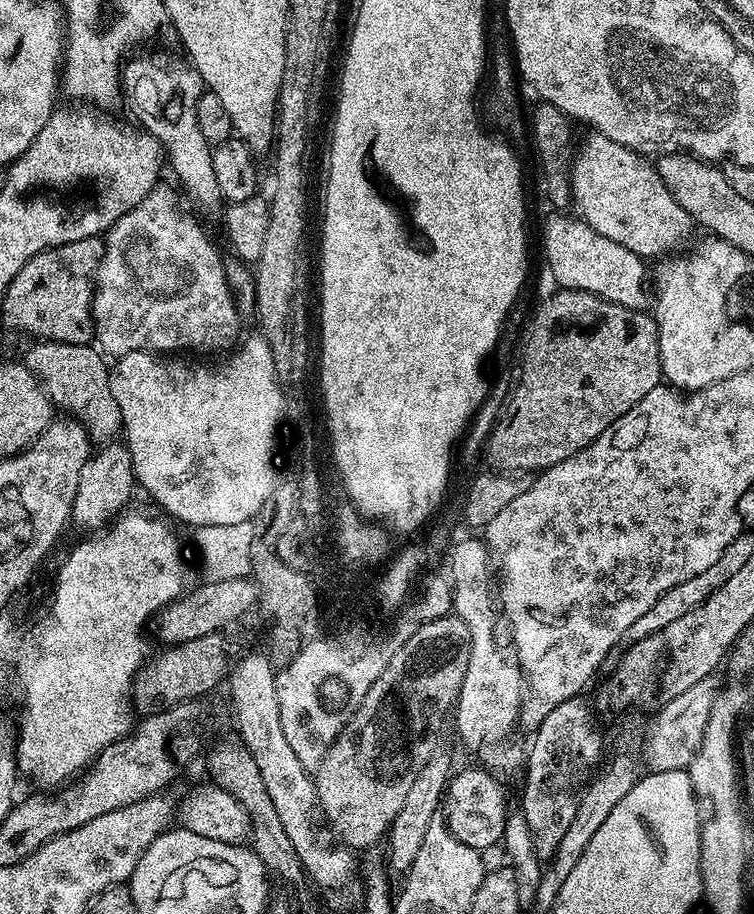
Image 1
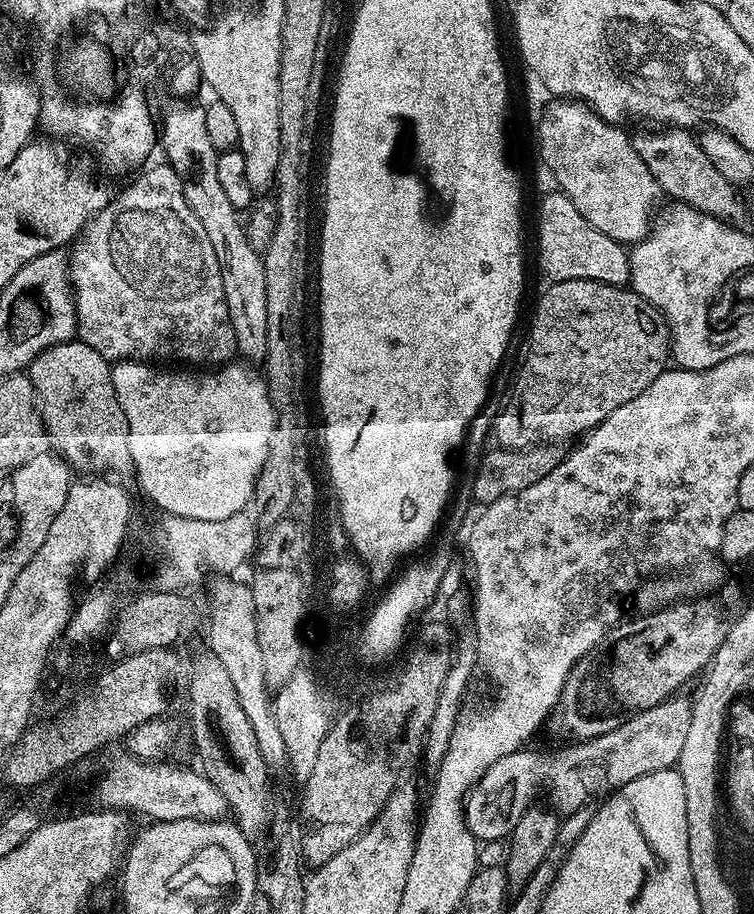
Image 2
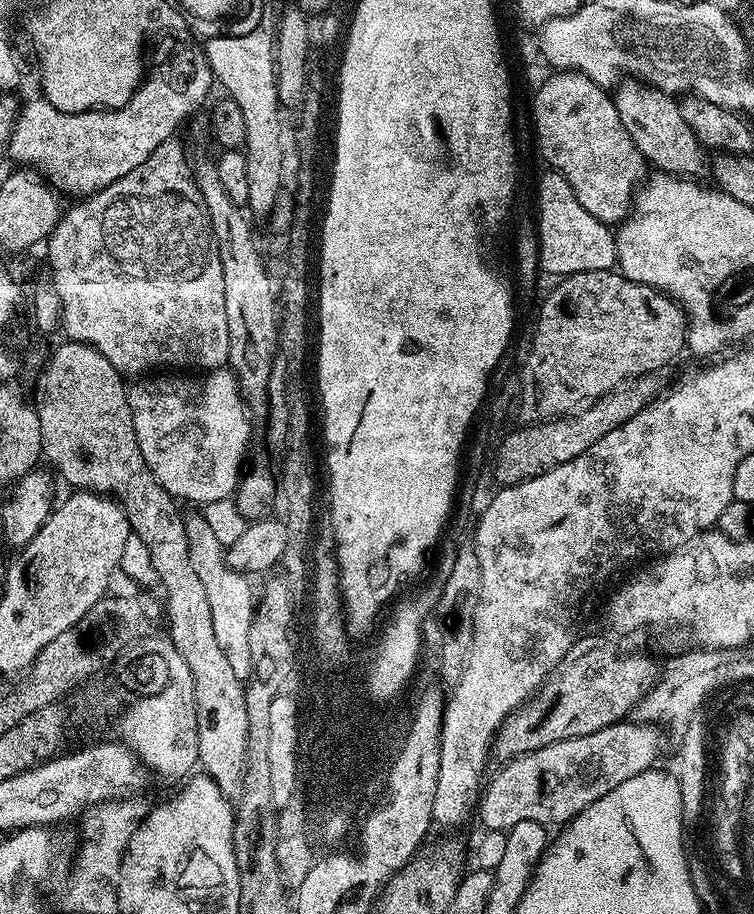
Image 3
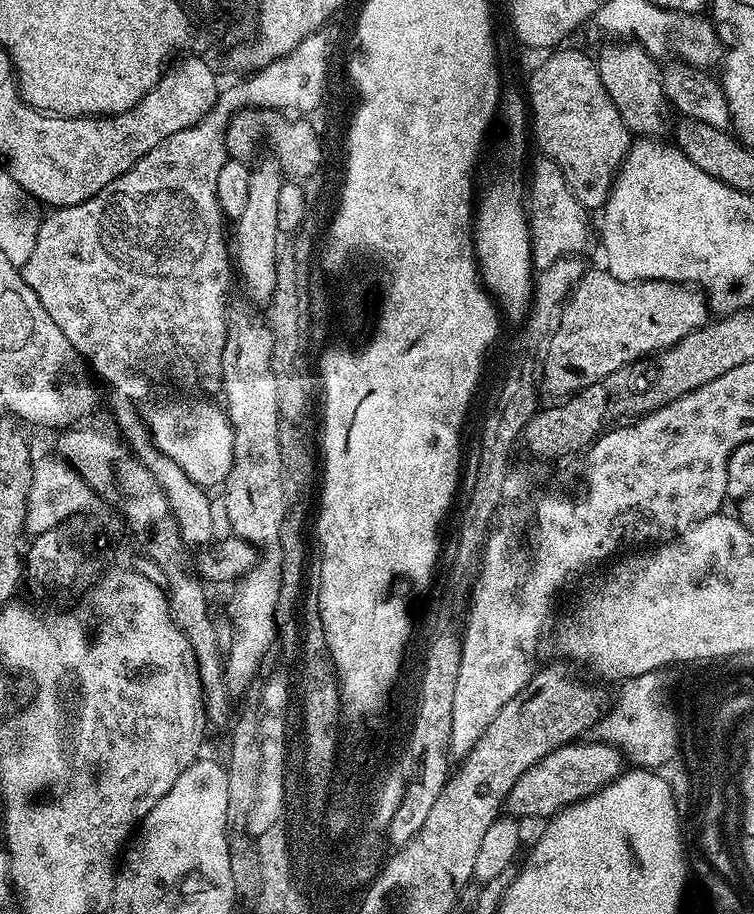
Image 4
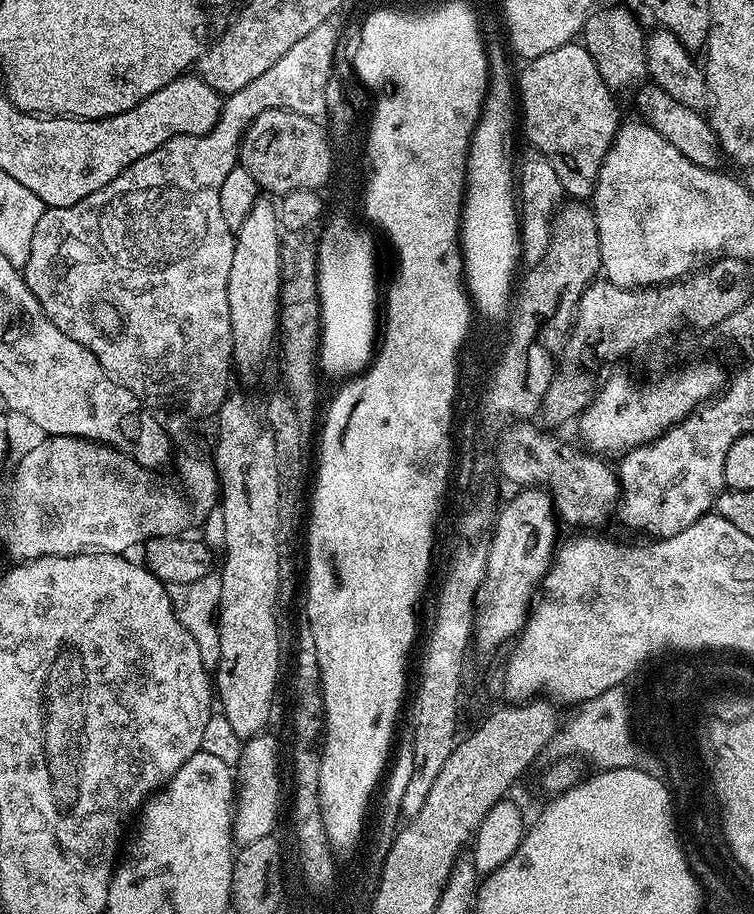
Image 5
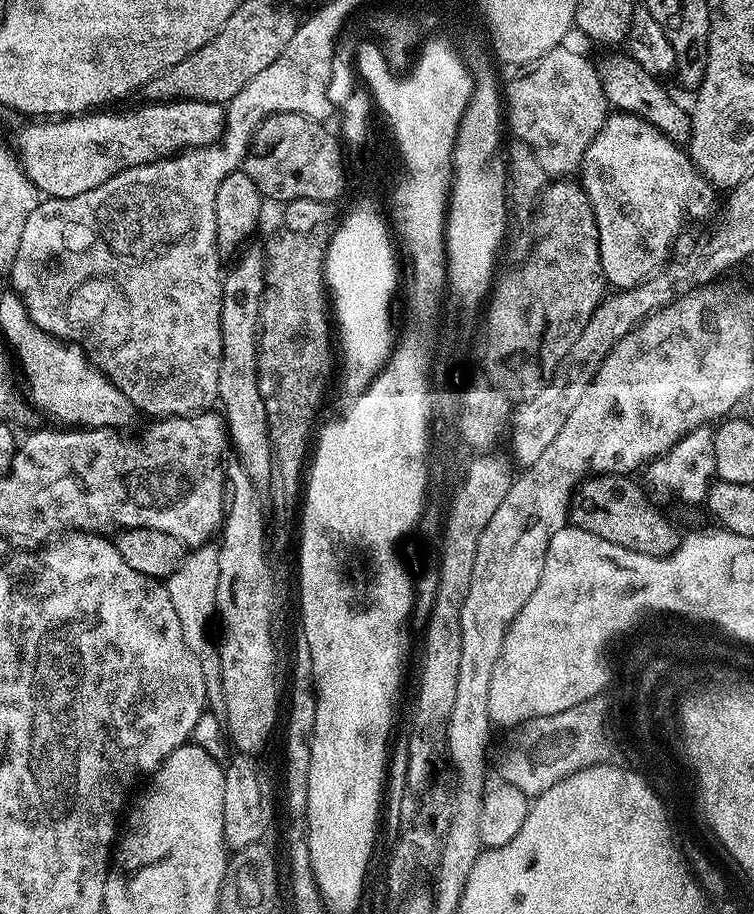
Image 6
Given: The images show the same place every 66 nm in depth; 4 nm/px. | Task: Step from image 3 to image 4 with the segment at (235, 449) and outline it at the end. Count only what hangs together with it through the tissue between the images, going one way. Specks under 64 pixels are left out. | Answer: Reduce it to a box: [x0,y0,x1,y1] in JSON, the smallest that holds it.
[143,398,234,490]

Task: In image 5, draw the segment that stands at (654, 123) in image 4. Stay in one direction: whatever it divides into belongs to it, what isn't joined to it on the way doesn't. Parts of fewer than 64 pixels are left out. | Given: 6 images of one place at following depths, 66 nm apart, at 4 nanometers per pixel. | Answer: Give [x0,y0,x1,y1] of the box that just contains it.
[582,7,648,90]

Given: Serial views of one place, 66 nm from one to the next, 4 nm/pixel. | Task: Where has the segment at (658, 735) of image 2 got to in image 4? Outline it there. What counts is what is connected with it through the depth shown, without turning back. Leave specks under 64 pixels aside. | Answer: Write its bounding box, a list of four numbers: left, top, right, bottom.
[506,742,626,818]

